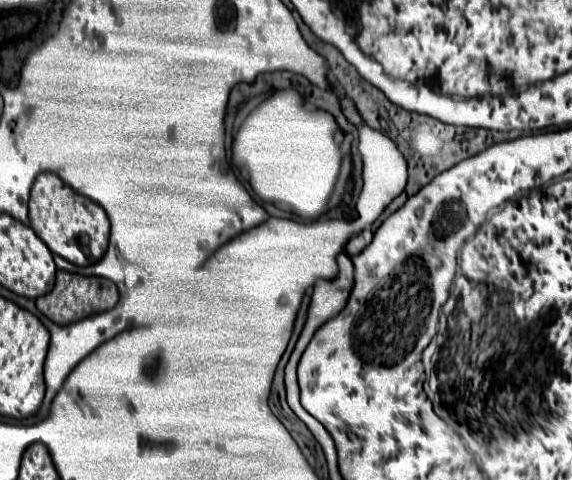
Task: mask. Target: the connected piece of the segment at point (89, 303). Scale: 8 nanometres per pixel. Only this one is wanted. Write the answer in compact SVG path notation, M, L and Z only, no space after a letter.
M57 271L57 283L53 287L51 293L47 293L45 297L37 299L37 309L47 315L53 323L59 325L69 325L75 321L81 321L89 315L95 313L103 313L109 311L117 305L119 301L119 293L115 283L101 279L101 277L83 277L77 273L67 273L67 271Z

